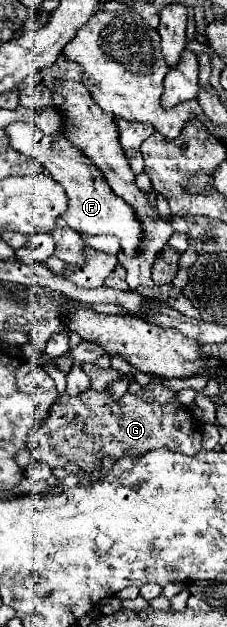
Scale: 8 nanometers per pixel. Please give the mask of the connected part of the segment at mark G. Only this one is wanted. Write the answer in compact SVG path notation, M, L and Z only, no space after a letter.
M157 379L151 385L141 387L139 393L125 393L119 401L115 401L107 389L93 391L89 387L75 397L69 397L69 393L63 391L41 425L29 435L29 449L39 461L49 467L63 467L73 461L89 473L95 471L95 463L103 457L117 461L129 455L139 457L159 447L183 455L197 455L201 449L201 433L195 431L195 423L177 399L177 393L163 387Z

